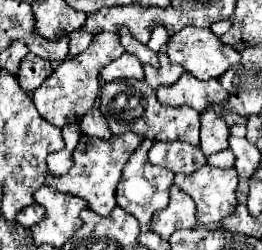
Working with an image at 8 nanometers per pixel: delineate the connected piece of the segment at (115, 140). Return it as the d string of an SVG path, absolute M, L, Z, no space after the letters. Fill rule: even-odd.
M132 132L112 136L110 140L82 136L82 140L78 142L78 146L74 150L72 170L64 176L58 176L58 178L48 176L46 184L54 186L56 190L60 190L64 194L84 198L96 214L108 216L110 210L116 206L116 184L122 176L122 168L128 162L128 158L134 154L134 150L140 146L140 142L142 142L142 138L138 134L132 134Z

